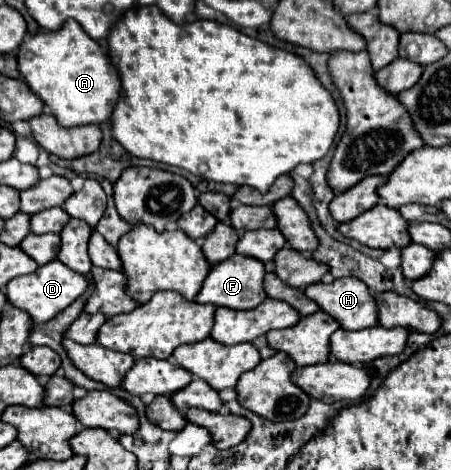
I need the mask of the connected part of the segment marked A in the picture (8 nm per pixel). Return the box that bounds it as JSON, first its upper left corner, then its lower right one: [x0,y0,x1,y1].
[17,19,121,125]

